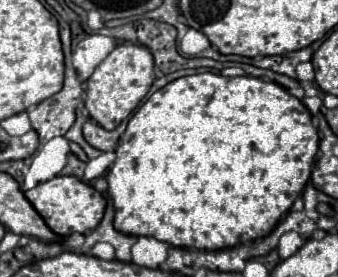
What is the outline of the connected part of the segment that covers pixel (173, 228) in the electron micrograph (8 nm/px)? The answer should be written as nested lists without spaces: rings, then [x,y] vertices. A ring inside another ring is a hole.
[[[213,72],[177,78],[177,80],[169,82],[165,88],[151,94],[151,98],[133,114],[133,118],[127,124],[125,134],[119,140],[119,146],[115,150],[117,160],[113,162],[113,166],[107,174],[107,182],[109,182],[107,192],[115,206],[115,228],[129,236],[151,236],[169,246],[195,248],[195,250],[225,250],[225,248],[241,246],[243,242],[253,242],[253,240],[265,238],[273,232],[273,228],[279,224],[279,220],[291,210],[293,202],[301,196],[305,184],[311,178],[317,150],[319,150],[319,134],[317,134],[317,128],[313,126],[309,110],[305,108],[305,104],[301,100],[291,96],[279,84],[265,82],[265,80],[253,78],[253,76],[225,78],[225,76],[213,74]]]

